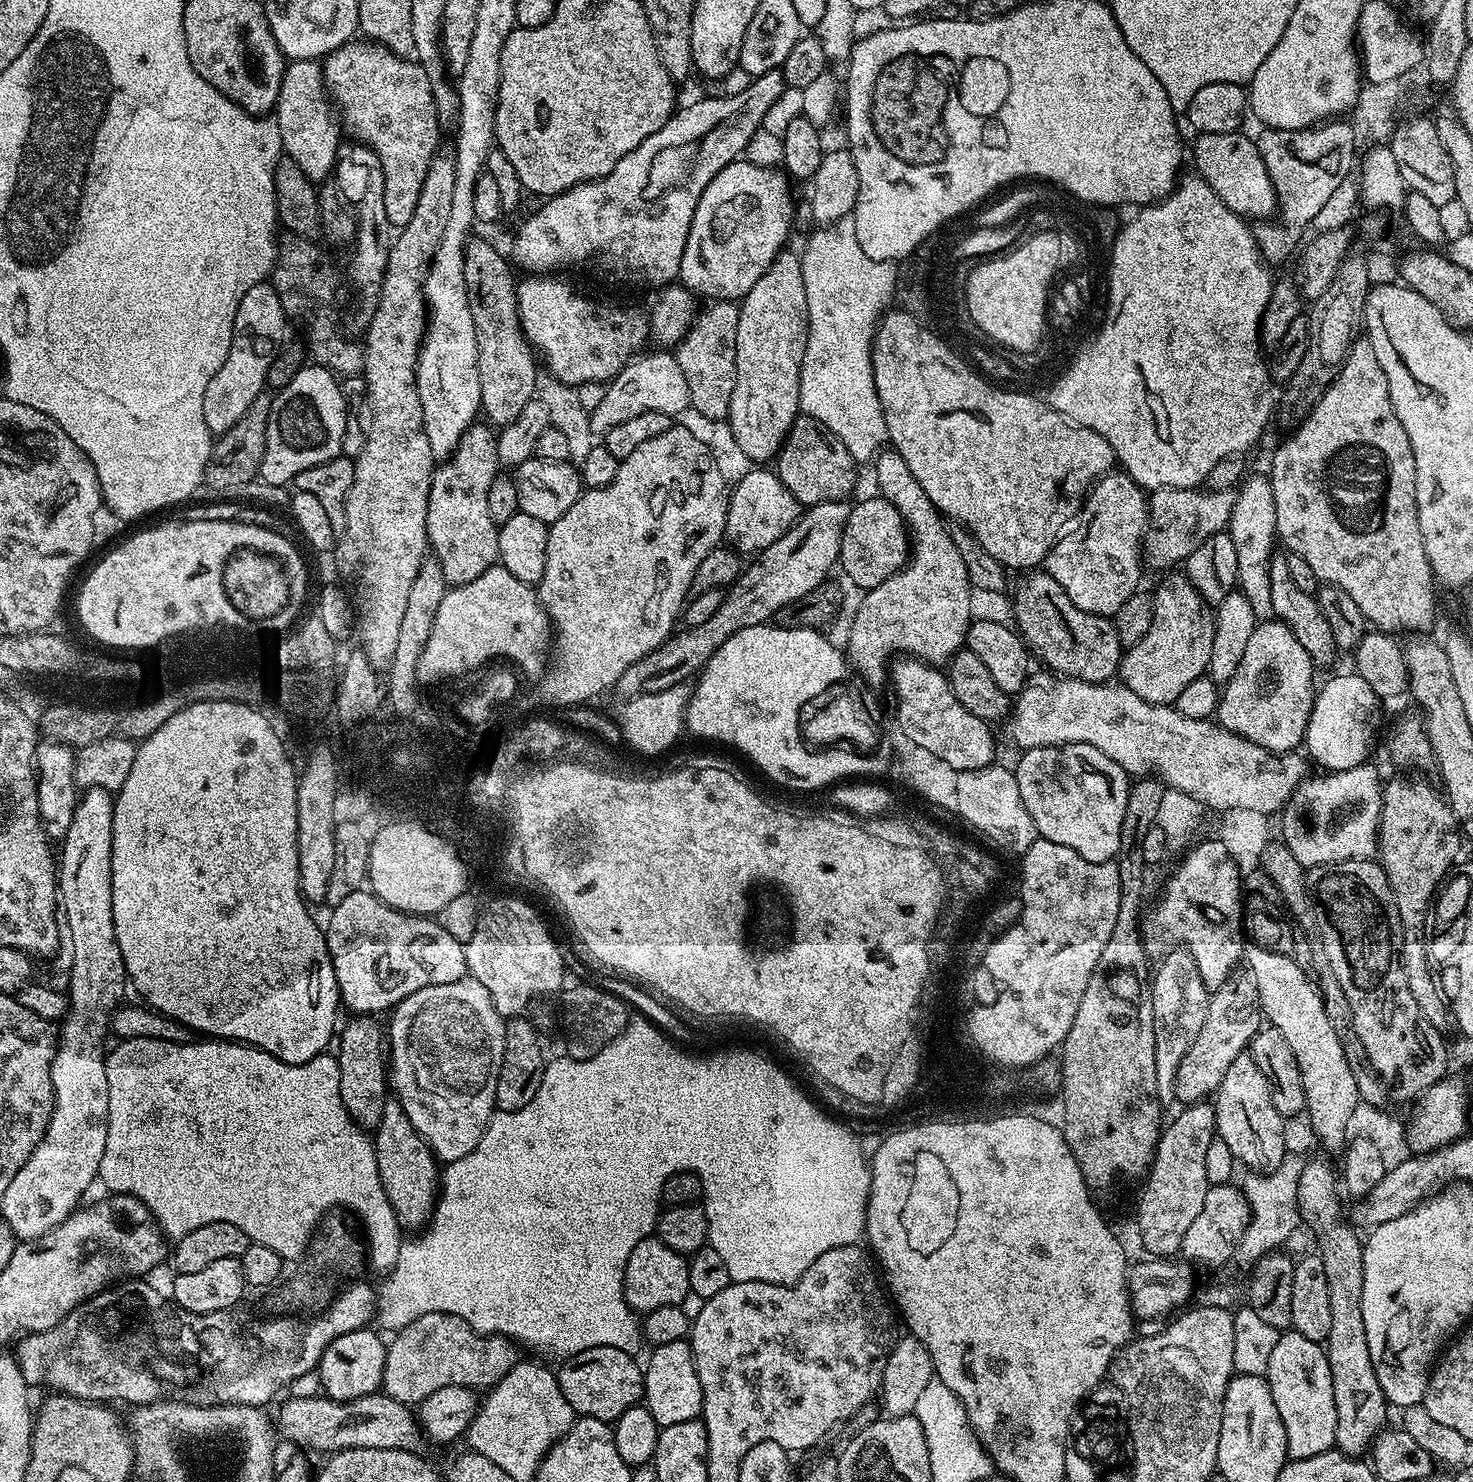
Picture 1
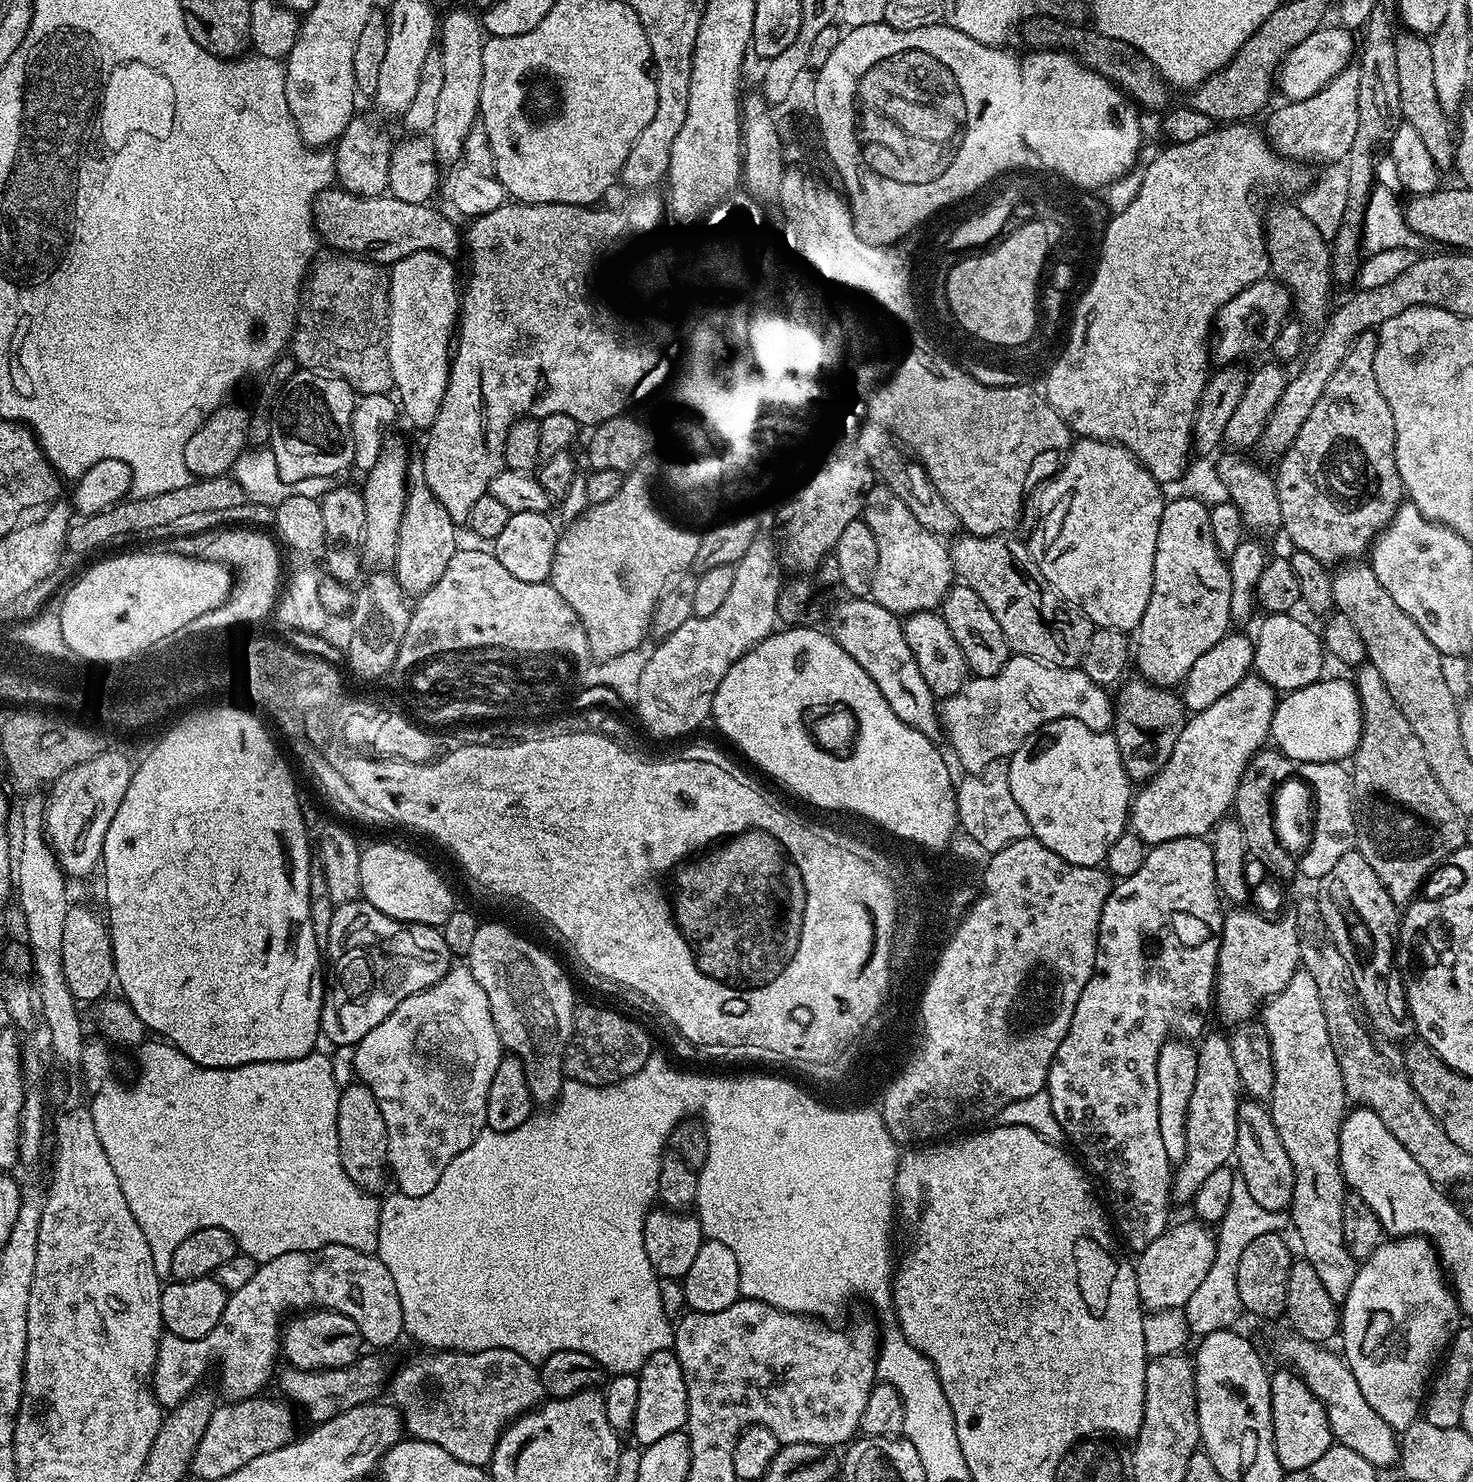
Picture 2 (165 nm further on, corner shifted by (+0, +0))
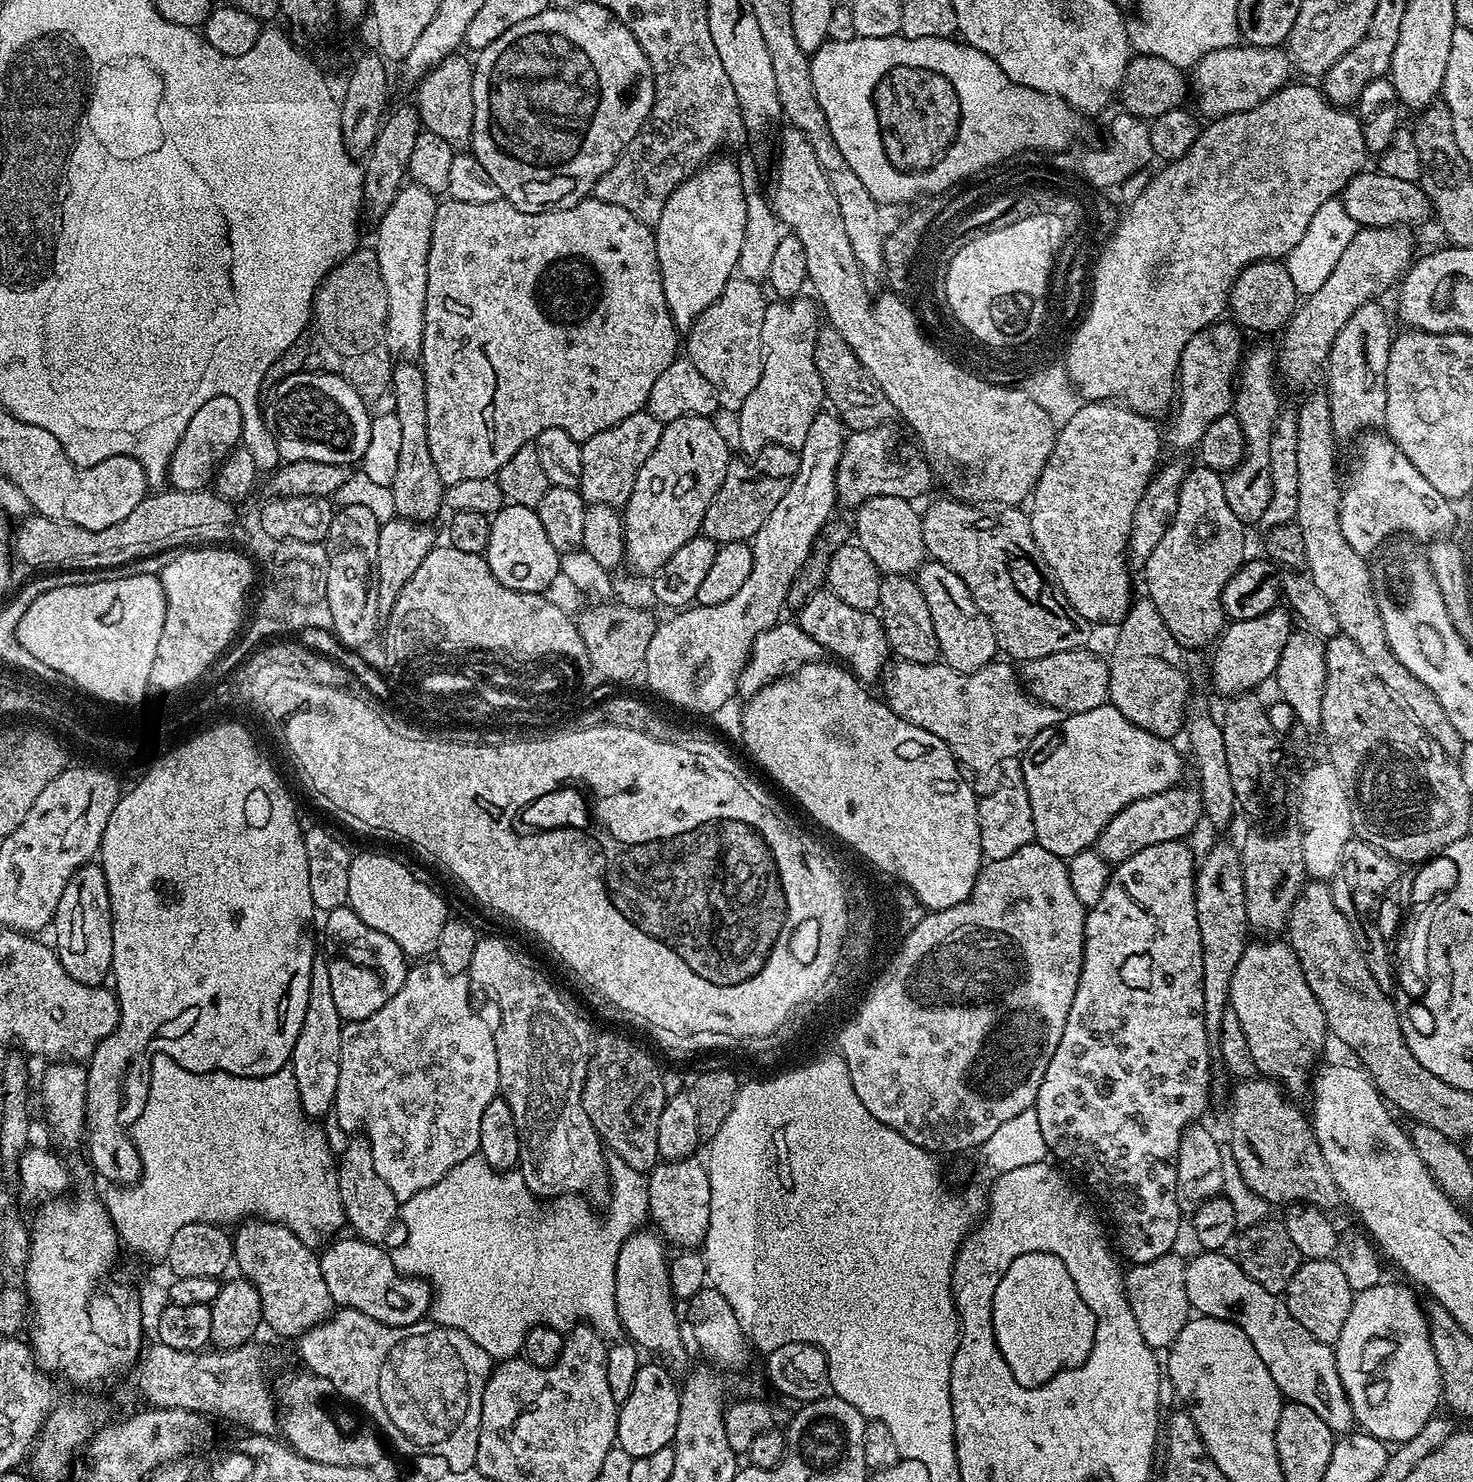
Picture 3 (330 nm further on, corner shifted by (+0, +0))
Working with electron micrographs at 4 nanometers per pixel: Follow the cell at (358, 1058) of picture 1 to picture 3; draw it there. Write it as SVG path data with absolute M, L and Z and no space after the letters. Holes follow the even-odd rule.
M356 1134L344 1149L339 1149L336 1173L338 1174L338 1190L342 1194L342 1206L347 1227L353 1228L355 1235L371 1244L380 1244L388 1236L392 1223L398 1220L398 1202L394 1198L394 1190L382 1182L378 1170L374 1170L374 1154L370 1150L368 1137Z

